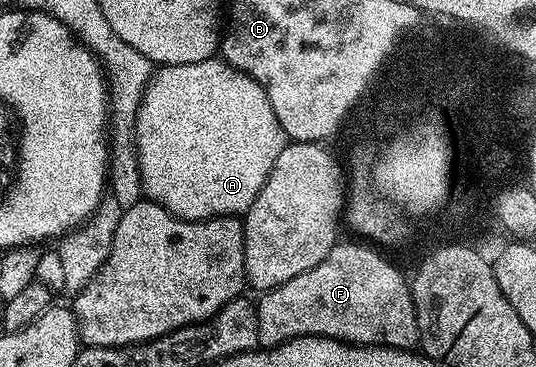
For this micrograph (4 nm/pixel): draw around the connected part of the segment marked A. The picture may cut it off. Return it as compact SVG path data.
M218 55L200 63L161 66L144 91L134 126L145 200L156 202L172 216L186 221L245 215L256 203L256 195L260 195L276 159L280 159L280 151L288 143L264 87Z

